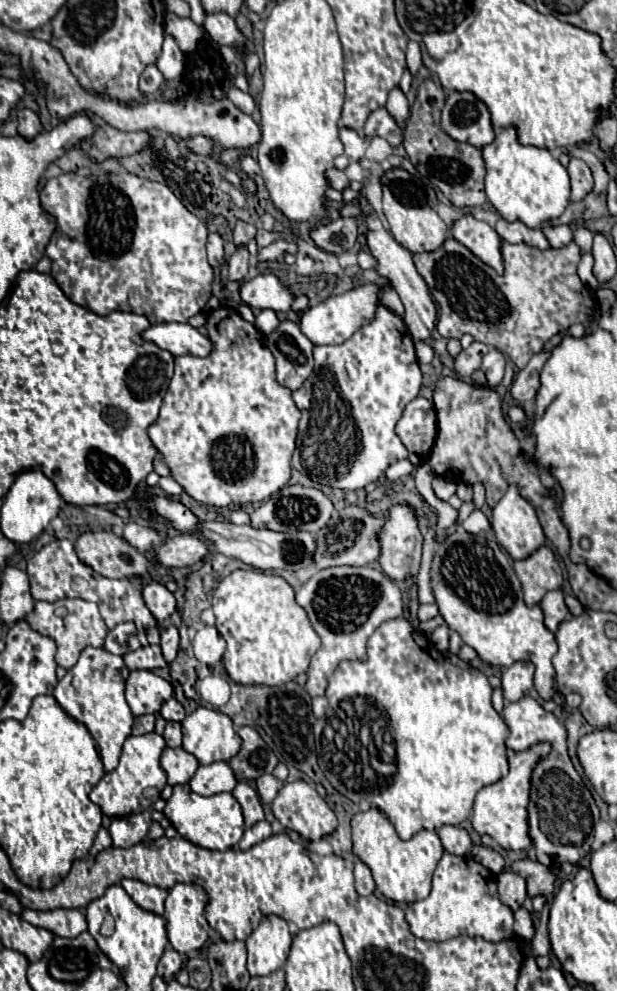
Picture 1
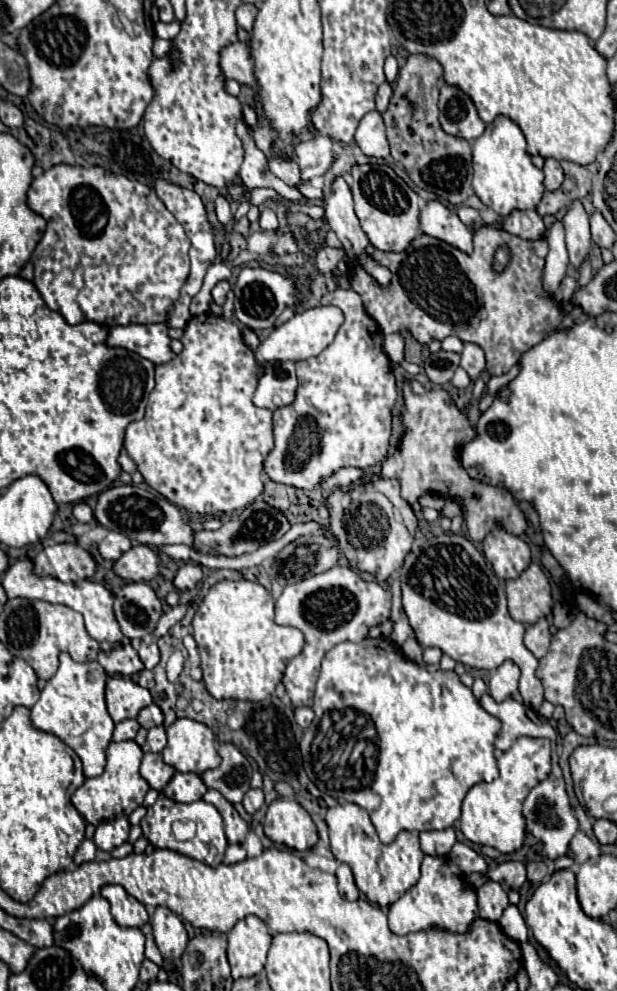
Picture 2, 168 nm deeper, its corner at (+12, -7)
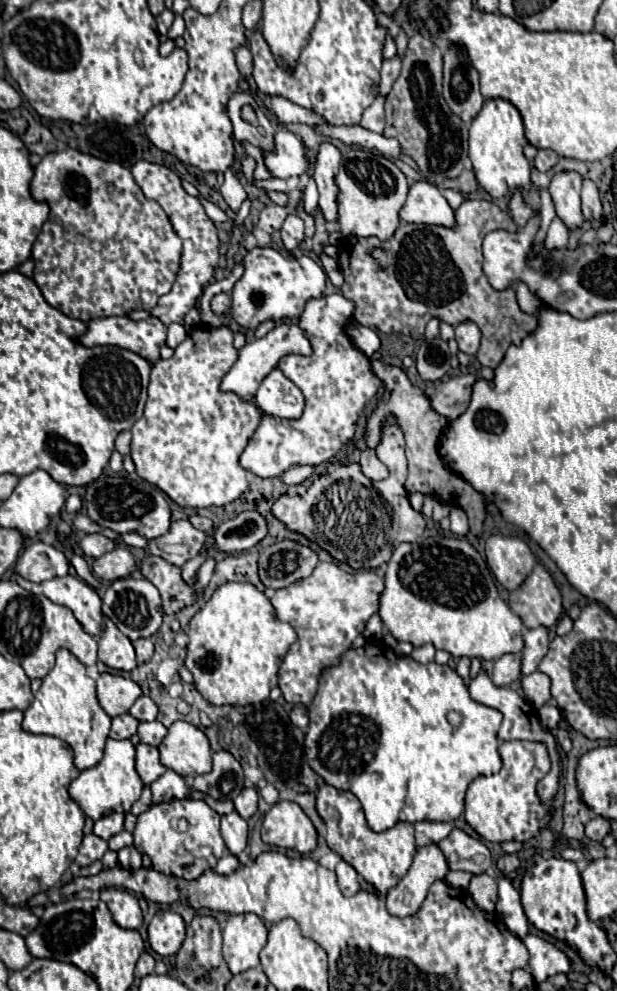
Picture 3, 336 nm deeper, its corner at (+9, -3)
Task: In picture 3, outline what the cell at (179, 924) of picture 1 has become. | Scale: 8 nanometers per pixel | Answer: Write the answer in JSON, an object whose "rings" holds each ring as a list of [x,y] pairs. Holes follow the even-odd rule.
{"rings":[[[159,910],[147,928],[147,940],[153,952],[159,956],[175,956],[185,938],[185,922],[177,912]]]}

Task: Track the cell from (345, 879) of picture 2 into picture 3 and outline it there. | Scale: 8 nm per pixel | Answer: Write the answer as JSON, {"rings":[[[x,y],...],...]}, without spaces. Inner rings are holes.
{"rings":[[[339,860],[339,864],[335,866],[335,872],[337,872],[337,884],[339,884],[341,892],[345,896],[353,896],[359,890],[357,870],[351,864],[347,864],[345,860]]]}

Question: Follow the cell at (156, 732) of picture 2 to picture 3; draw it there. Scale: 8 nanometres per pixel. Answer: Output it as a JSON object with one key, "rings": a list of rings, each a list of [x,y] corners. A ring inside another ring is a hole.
{"rings":[[[153,720],[153,722],[139,722],[137,734],[139,734],[141,742],[151,744],[151,746],[159,746],[161,740],[165,738],[165,734],[167,734],[167,728],[161,722],[157,722],[157,720]]]}

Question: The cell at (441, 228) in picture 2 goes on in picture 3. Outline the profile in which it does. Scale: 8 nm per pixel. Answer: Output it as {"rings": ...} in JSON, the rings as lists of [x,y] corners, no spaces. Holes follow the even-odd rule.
{"rings":[[[419,180],[409,186],[407,202],[399,212],[399,220],[413,224],[437,224],[447,228],[455,224],[453,208],[447,204],[437,186],[427,180]]]}

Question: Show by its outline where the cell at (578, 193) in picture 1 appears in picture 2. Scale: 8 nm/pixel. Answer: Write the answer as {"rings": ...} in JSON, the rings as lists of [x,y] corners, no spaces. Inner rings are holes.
{"rings":[[[546,158],[546,164],[544,164],[544,184],[546,184],[546,190],[550,192],[556,192],[562,182],[564,182],[564,170],[560,166],[560,162],[556,162],[554,158]]]}

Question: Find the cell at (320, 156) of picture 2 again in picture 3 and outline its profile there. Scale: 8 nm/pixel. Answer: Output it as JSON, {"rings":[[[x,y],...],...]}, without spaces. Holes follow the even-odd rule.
{"rings":[[[277,130],[275,146],[271,152],[261,150],[265,168],[269,170],[271,178],[289,178],[289,176],[301,176],[307,172],[307,158],[303,142],[289,130]]]}

